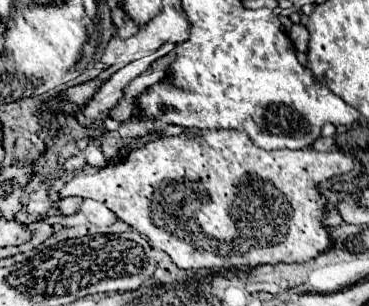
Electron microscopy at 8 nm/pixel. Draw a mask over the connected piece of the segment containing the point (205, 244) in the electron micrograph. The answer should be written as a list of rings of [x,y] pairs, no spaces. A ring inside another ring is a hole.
[[[185,129],[181,135],[177,137],[159,137],[159,139],[153,139],[149,141],[147,145],[143,147],[137,147],[137,149],[131,149],[125,157],[125,161],[113,161],[105,167],[97,167],[93,169],[93,173],[81,173],[81,175],[75,175],[73,179],[69,179],[67,183],[63,183],[63,187],[59,189],[59,197],[87,197],[87,199],[95,199],[99,203],[103,203],[109,211],[113,211],[121,221],[125,221],[127,225],[131,225],[133,229],[137,229],[141,235],[145,235],[149,239],[149,245],[151,247],[157,247],[157,249],[163,249],[171,261],[181,267],[181,269],[209,269],[209,271],[219,271],[219,269],[237,269],[237,267],[257,267],[257,265],[263,265],[263,263],[279,263],[279,261],[285,261],[285,263],[303,263],[303,261],[309,261],[313,259],[317,253],[325,251],[331,243],[323,223],[319,221],[319,215],[321,215],[321,209],[325,205],[323,197],[315,191],[315,185],[325,181],[325,179],[331,179],[335,175],[341,175],[341,173],[347,173],[353,169],[353,159],[349,155],[343,155],[339,151],[331,151],[331,153],[319,153],[319,151],[311,151],[311,149],[299,149],[299,151],[289,151],[289,149],[279,149],[279,151],[265,151],[261,147],[255,147],[247,135],[239,135],[239,131],[217,131],[217,129],[207,129],[205,131],[205,137],[191,131],[191,129]]]

